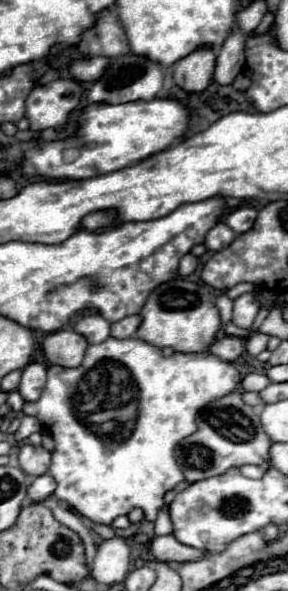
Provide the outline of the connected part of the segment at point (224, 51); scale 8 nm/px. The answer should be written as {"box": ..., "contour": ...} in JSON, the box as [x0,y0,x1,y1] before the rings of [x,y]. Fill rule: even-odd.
{"box":[214,30,246,86],"contour":[[[234,30],[234,34],[228,36],[228,40],[218,50],[216,72],[214,72],[216,84],[228,86],[242,72],[242,68],[246,64],[246,60],[244,60],[244,40],[246,40],[246,36],[240,30]]]}

